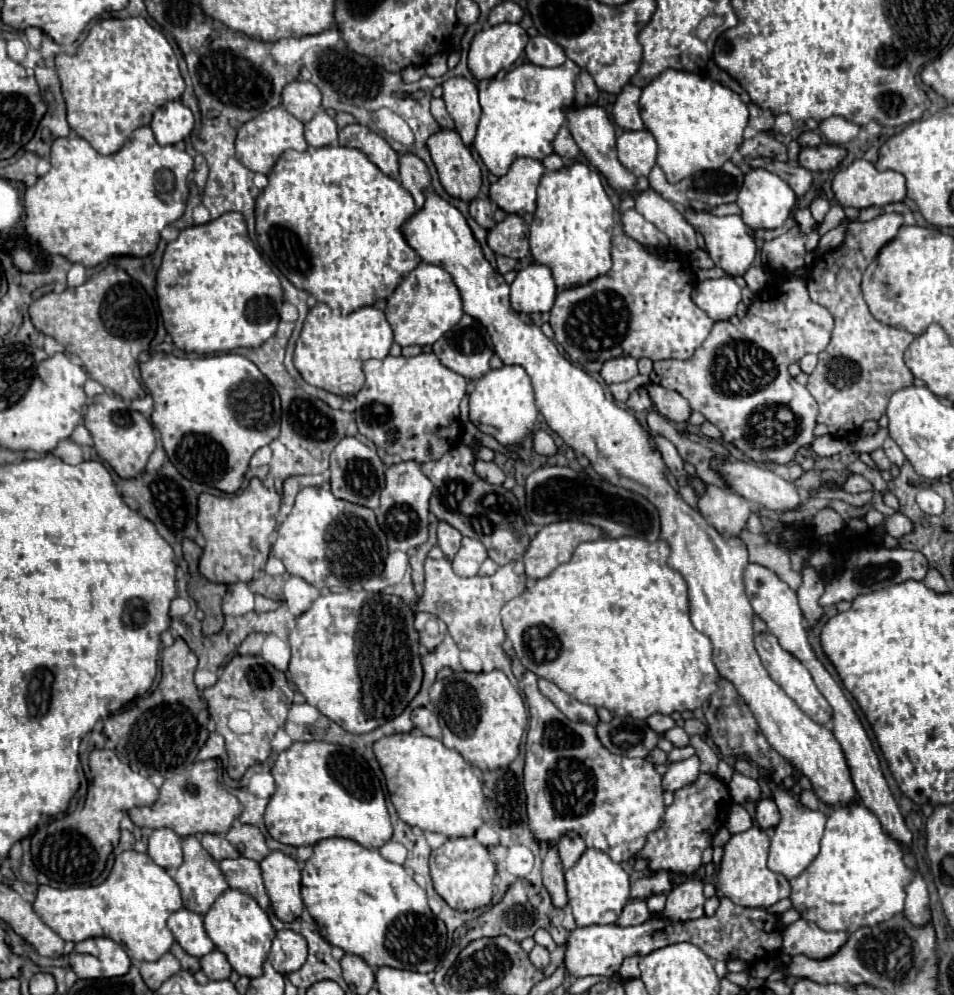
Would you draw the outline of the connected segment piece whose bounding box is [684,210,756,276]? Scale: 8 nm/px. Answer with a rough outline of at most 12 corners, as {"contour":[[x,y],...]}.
{"contour":[[686,210],[718,268],[742,276],[756,244],[740,216]]}

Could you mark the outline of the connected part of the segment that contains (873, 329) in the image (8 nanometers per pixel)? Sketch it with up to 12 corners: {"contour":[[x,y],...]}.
{"contour":[[902,214],[848,222],[810,298],[832,314],[806,388],[838,438],[880,420],[914,380],[914,336],[874,320],[860,292]]}

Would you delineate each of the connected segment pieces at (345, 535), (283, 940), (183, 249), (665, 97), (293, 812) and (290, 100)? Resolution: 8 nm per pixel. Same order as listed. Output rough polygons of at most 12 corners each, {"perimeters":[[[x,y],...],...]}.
{"perimeters":[[[322,486],[284,504],[268,534],[286,574],[360,588],[384,570],[370,508]],[[280,930],[268,960],[280,974],[306,962],[306,940]],[[244,216],[180,230],[156,272],[182,352],[260,346],[282,286]],[[664,70],[640,98],[670,184],[718,170],[748,106],[730,88]],[[294,742],[272,766],[274,840],[392,838],[380,782],[352,748]],[[290,82],[282,106],[300,122],[320,110],[322,94],[312,82]]]}

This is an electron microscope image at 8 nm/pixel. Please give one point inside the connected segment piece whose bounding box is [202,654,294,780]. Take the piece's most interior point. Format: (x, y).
(249, 683)

